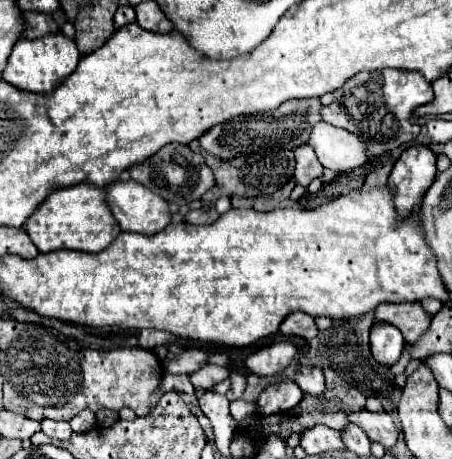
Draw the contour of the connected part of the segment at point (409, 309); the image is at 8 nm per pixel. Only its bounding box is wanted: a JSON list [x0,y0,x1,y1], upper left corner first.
[375,302,431,342]

